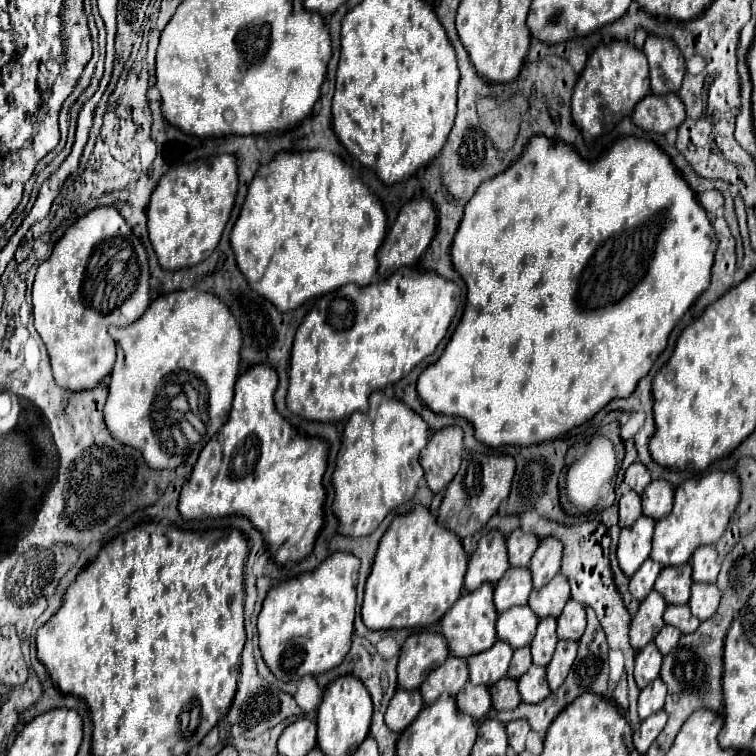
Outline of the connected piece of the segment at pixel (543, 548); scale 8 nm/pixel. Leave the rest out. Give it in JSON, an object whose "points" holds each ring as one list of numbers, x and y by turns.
{"points":[[543,538,539,542,539,548,535,550,529,564,533,588,545,586,555,574,559,574,561,552,563,552,563,544,557,538]]}

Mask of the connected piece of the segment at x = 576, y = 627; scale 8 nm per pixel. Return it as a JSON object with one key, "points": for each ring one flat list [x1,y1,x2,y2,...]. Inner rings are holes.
{"points":[[569,600,563,608,563,614,557,618,557,636,559,640,579,640,585,630,585,608]]}

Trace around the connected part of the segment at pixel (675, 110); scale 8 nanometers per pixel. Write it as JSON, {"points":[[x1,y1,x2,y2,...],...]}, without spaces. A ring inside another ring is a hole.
{"points":[[647,94,633,112,633,124,643,130,665,134,671,128,679,128,685,120,685,106,677,94,655,96]]}

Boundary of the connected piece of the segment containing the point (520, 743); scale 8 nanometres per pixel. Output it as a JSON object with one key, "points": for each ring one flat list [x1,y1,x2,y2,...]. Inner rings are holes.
{"points":[[513,720,505,728,507,728,509,746,515,750,515,754,521,754,525,750,525,740,527,740,527,734,529,734,529,724,525,720]]}

